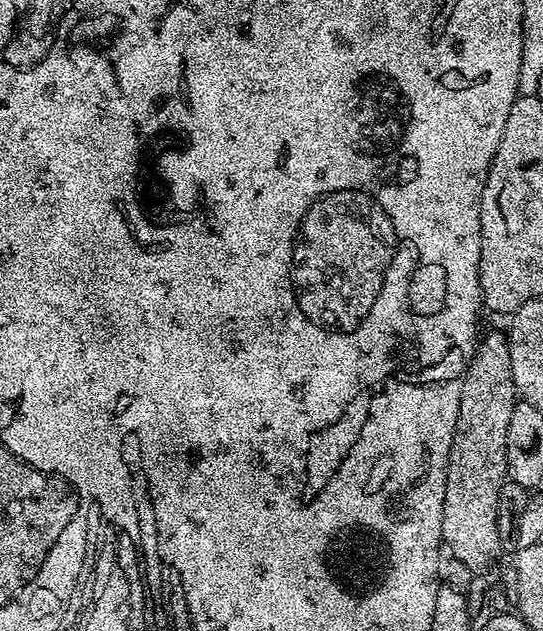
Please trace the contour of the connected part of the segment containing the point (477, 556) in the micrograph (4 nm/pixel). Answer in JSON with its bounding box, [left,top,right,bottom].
[441,333,517,572]

